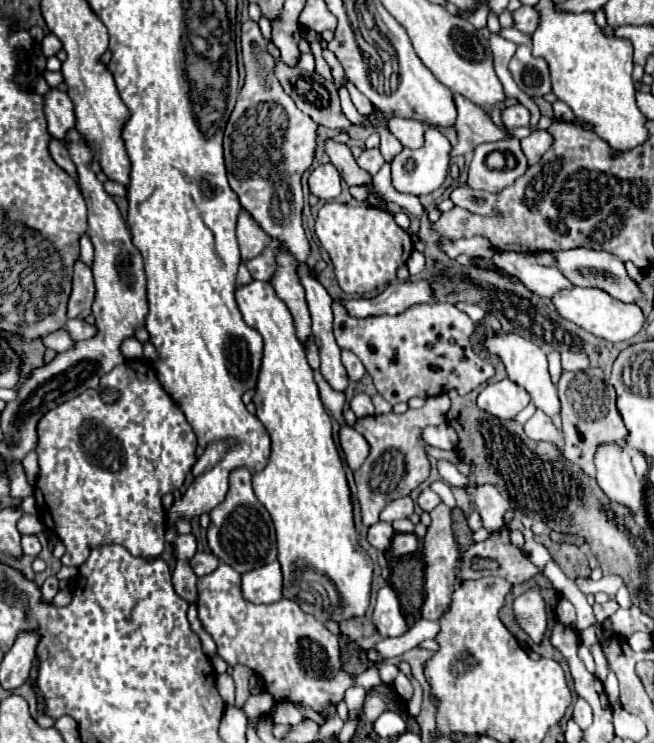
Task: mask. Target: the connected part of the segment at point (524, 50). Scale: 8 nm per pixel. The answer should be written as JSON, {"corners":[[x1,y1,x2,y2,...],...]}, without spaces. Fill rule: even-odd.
{"corners":[[519,45,517,53,509,63,509,71,521,91,531,97,543,97,551,91,549,67,545,59,533,57,529,45]]}

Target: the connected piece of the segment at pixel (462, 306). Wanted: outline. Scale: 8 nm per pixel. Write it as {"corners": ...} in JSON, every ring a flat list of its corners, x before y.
{"corners":[[462,302,456,304,456,307,465,312,469,317,471,317,474,323,478,323,484,318,485,312,479,306,473,305,467,302]]}

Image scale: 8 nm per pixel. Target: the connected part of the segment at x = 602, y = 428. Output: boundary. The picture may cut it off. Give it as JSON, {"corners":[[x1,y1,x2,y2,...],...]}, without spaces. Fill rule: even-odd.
{"corners":[[585,369,577,373,563,373,559,381,559,401,561,401,561,431,565,437,563,457,581,467,585,475,595,477,593,455,599,441,617,441,625,443,625,425,615,409,615,391,603,379,601,369]]}

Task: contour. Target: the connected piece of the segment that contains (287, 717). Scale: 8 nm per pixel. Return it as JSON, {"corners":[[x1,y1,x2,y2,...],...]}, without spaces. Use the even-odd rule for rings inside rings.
{"corners":[[293,703,275,705,275,711,273,711,273,721,275,723,299,723,301,719,303,719,303,715,295,709]]}

